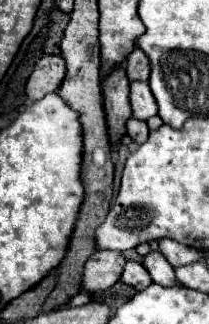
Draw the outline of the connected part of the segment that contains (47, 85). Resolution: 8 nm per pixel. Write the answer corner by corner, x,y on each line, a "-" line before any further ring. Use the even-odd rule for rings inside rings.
43,55
37,63
33,73
27,79
25,93
31,101
41,99
47,93
57,91
65,77
65,61
61,55

